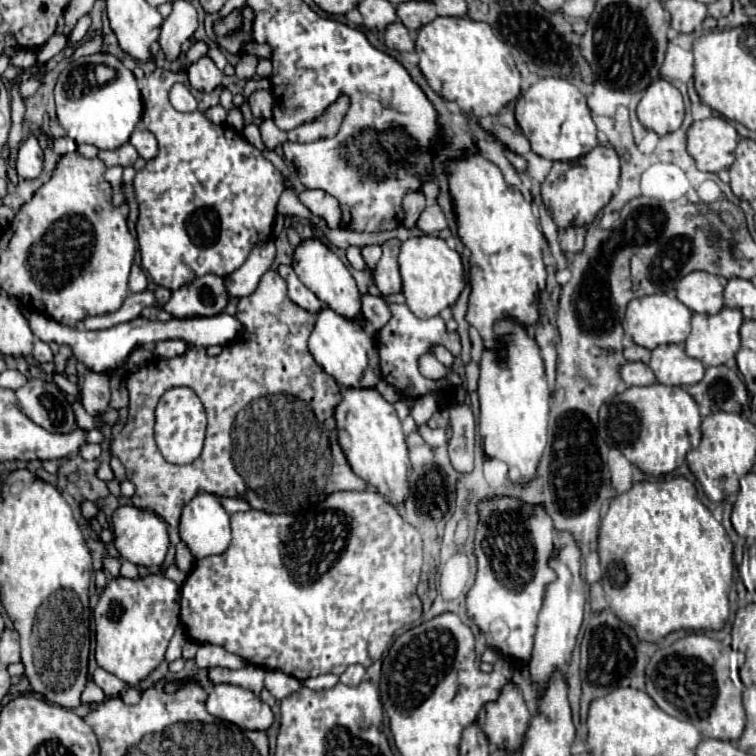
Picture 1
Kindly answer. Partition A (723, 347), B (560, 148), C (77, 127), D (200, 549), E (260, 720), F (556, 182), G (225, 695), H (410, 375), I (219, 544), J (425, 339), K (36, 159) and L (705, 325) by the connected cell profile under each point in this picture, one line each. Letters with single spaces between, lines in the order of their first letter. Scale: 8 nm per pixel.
A L
B
C
D I
E G
F
H J
K

